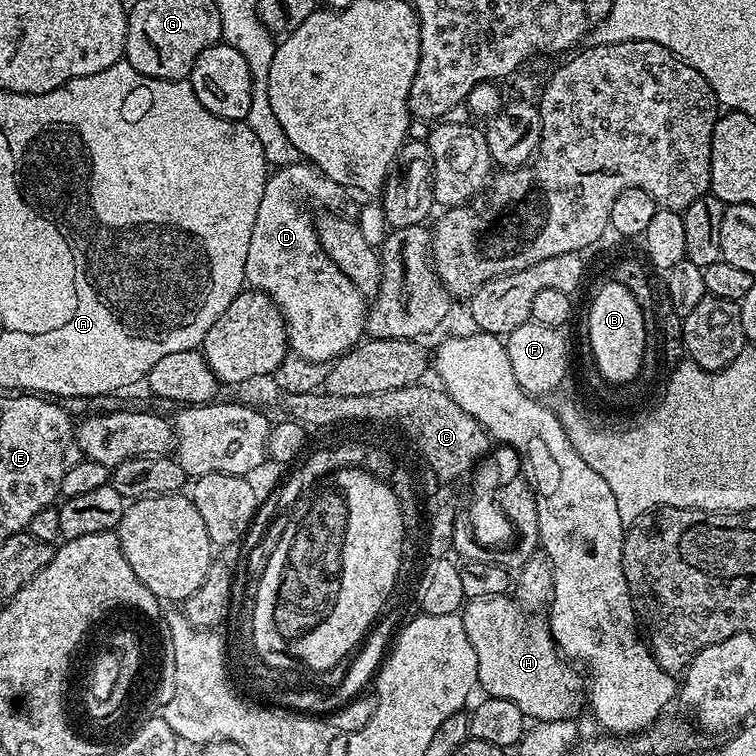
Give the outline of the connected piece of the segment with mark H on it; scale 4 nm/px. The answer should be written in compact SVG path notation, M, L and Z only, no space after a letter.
M505 594L502 596L487 596L486 598L474 598L468 600L462 609L462 619L466 626L466 638L470 638L470 646L474 646L474 654L478 658L478 670L476 671L476 678L479 687L485 688L485 693L488 696L494 698L506 698L506 702L514 702L514 706L518 706L518 710L522 710L522 714L529 721L541 721L541 720L571 720L578 717L580 707L585 707L586 704L586 680L583 675L580 676L575 672L573 665L569 663L567 659L562 655L559 648L556 647L556 643L552 641L552 634L548 630L548 625L543 619L540 620L527 620L525 609L521 608L516 603L515 599L511 595Z

